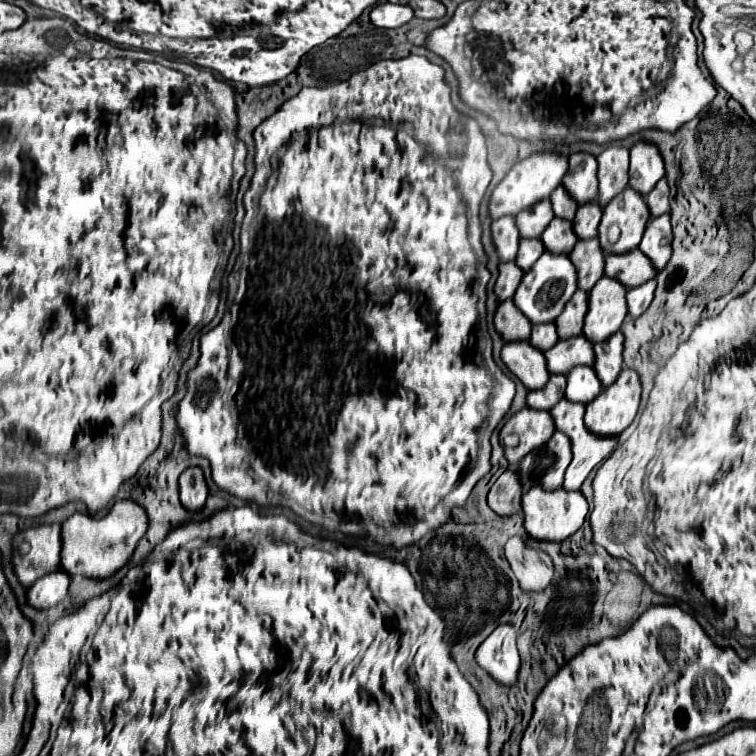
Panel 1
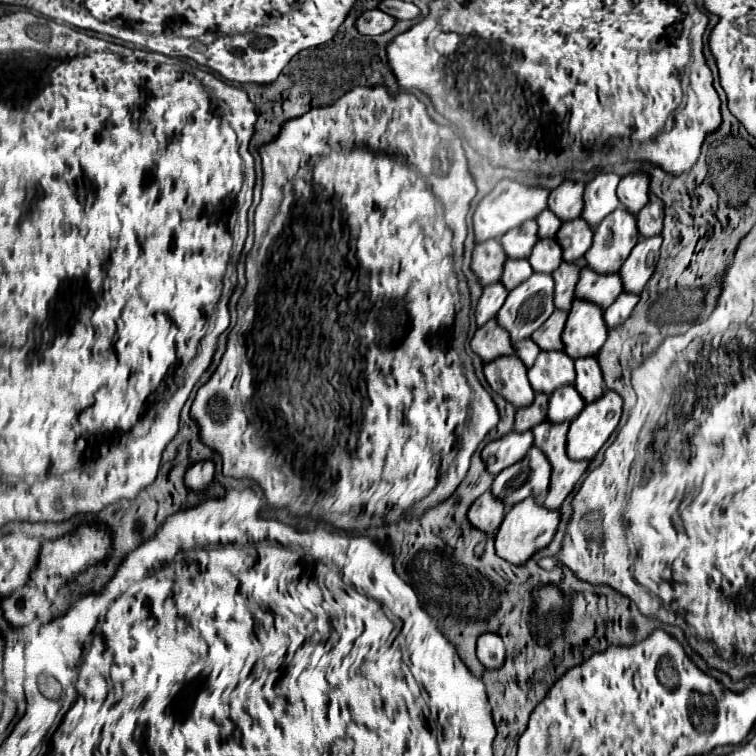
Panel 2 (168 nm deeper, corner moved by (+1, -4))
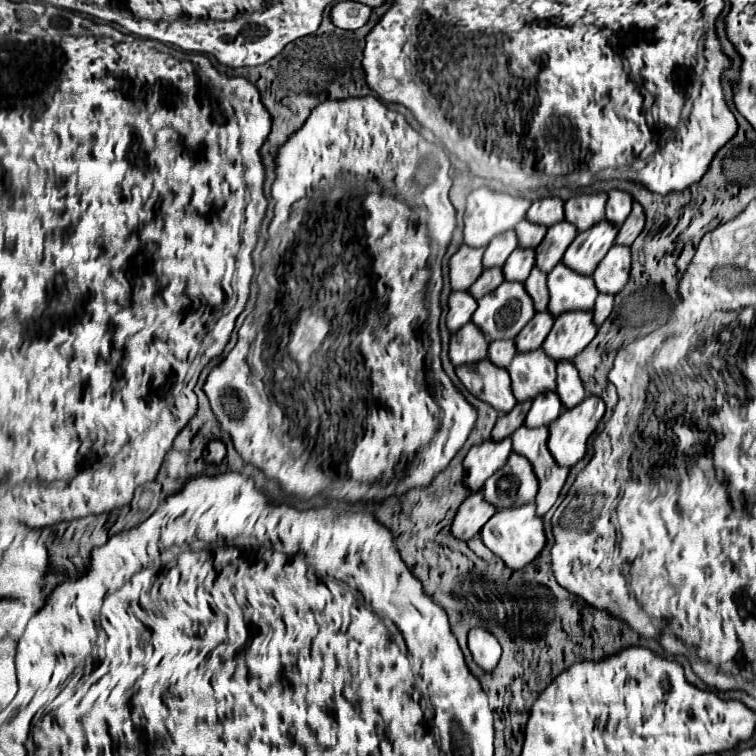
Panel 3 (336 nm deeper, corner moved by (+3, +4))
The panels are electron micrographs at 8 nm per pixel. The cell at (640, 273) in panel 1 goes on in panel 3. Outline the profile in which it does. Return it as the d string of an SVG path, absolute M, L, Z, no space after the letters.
M557 264L557 268L549 272L547 284L551 316L559 316L569 310L591 310L599 294L591 276L577 274L563 264Z

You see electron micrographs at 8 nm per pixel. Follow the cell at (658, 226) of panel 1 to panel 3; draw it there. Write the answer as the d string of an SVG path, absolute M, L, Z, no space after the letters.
M613 246L593 272L593 282L601 294L617 294L629 280L631 250L629 246Z

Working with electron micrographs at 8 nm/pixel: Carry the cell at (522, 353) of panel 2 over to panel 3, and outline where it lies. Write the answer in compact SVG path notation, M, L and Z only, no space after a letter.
M495 340L495 342L489 342L487 360L491 364L497 364L499 368L507 368L511 364L513 356L515 356L513 340Z

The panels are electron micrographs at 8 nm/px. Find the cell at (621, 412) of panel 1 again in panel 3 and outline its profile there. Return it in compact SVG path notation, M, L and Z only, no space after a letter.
M587 396L581 404L561 414L561 420L549 424L547 448L557 464L571 468L587 450L587 438L595 432L603 418L605 404L597 396Z

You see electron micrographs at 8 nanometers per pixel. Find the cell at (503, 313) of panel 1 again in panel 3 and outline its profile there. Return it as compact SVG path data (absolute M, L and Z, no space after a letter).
M469 322L451 336L449 360L453 366L475 364L477 360L485 358L487 346L489 346L489 342L483 336L483 332L479 332L479 328L473 322Z

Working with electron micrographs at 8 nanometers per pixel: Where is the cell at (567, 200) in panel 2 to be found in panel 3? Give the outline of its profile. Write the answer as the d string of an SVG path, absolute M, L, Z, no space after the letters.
M543 198L537 200L529 206L529 212L525 216L525 220L533 222L533 224L541 224L541 226L553 226L557 222L563 220L563 200L559 198Z

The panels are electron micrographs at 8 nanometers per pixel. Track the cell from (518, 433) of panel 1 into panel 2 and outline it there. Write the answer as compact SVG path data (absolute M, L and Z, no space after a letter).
M531 430L527 432L509 432L497 440L491 440L483 448L483 460L487 464L487 470L491 474L499 474L509 464L515 464L523 460L523 454L529 452L533 446Z

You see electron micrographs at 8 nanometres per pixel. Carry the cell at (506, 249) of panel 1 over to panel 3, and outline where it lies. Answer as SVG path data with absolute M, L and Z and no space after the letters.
M465 244L449 258L449 286L451 290L467 290L483 272L483 248L469 248Z

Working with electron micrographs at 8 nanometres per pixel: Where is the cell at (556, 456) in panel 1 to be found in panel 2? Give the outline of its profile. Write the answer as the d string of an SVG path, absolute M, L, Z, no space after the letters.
M533 446L523 460L497 474L491 492L505 504L505 508L511 508L529 496L535 496L537 500L547 496L549 482L551 464L547 464L547 456Z

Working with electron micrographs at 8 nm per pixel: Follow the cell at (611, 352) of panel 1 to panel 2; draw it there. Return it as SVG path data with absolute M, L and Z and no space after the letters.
M585 356L575 360L577 380L575 386L579 388L579 394L585 402L595 402L603 394L603 374L599 368L597 356Z

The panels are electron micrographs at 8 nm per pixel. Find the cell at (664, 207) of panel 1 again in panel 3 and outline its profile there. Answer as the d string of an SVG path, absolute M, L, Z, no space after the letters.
M633 202L633 210L631 214L627 216L627 220L619 226L619 232L617 232L617 240L615 244L621 244L621 246L629 246L643 230L645 226L645 214L641 210L641 206L637 202Z

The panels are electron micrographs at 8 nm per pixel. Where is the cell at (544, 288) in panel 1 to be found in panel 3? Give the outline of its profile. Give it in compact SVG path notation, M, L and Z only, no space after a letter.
M503 282L497 290L477 300L471 322L487 340L513 340L533 318L533 300L521 282Z

